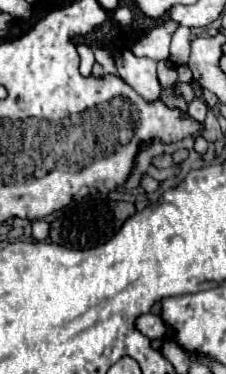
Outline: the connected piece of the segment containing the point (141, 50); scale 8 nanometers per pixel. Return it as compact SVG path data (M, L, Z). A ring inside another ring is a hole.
M167 19L159 27L147 31L145 35L139 37L139 41L133 47L135 55L147 55L157 61L169 59L169 41L171 41L173 33L177 31L177 27L179 27L179 23Z

